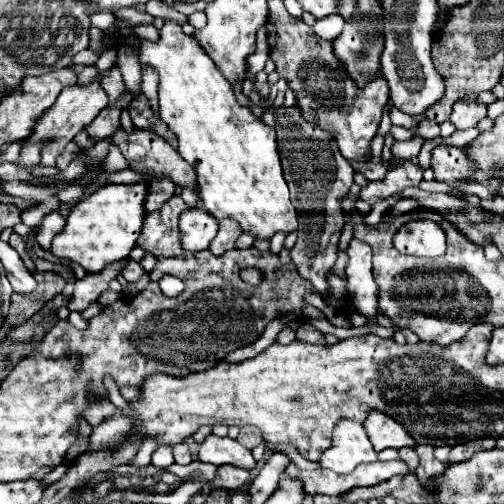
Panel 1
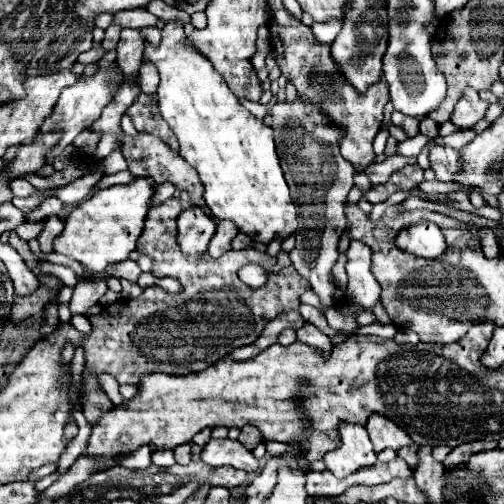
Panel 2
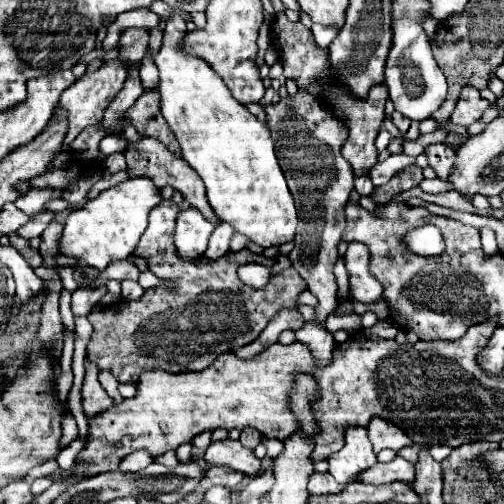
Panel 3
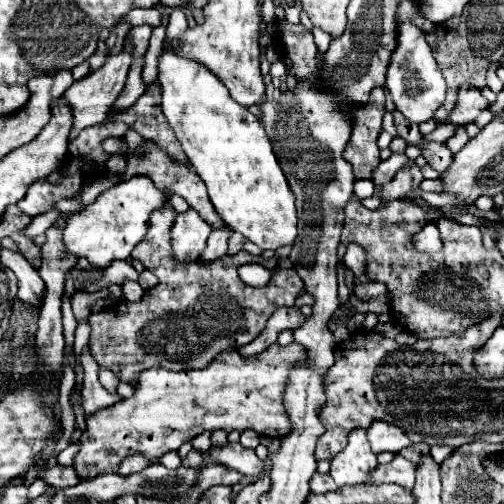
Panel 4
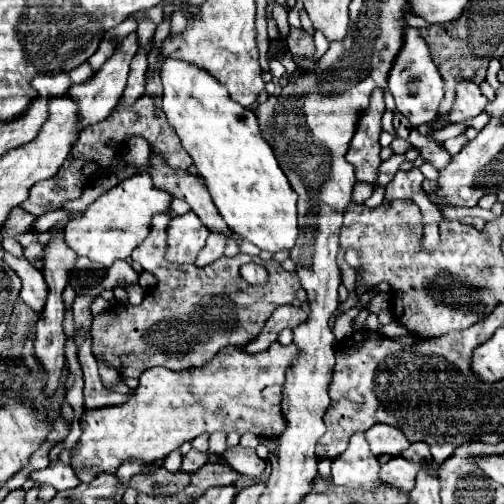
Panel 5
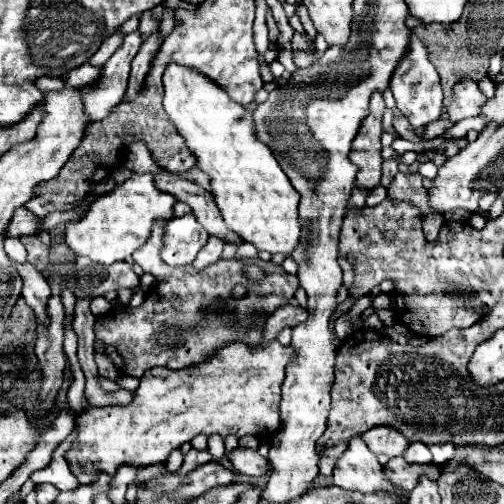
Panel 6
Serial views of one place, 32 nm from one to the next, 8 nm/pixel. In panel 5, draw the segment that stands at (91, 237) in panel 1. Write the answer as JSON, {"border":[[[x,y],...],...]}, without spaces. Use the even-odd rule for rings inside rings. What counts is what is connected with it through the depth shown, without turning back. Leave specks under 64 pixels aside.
{"border":[[[146,172],[134,174],[132,178],[104,192],[94,204],[88,206],[84,214],[70,218],[64,228],[64,240],[78,256],[88,256],[92,262],[102,266],[108,266],[116,260],[126,260],[130,258],[132,250],[148,236],[152,216],[170,212],[170,202],[172,196],[154,188],[152,178]]]}

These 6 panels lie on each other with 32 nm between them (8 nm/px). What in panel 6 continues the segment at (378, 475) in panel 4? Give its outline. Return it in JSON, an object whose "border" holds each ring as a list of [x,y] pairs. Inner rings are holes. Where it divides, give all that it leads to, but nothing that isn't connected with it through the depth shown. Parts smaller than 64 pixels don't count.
{"border":[[[392,458],[386,464],[386,474],[392,484],[402,486],[406,492],[410,492],[420,476],[428,476],[430,480],[438,480],[444,466],[438,464],[408,464],[404,458]]]}

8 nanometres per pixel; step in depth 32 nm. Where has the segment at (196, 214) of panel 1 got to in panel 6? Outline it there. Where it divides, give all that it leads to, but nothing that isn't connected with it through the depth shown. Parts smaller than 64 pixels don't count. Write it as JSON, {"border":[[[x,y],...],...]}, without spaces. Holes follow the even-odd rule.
{"border":[[[194,214],[172,218],[164,232],[162,260],[172,266],[192,264],[198,250],[206,244],[208,232],[198,224]]]}

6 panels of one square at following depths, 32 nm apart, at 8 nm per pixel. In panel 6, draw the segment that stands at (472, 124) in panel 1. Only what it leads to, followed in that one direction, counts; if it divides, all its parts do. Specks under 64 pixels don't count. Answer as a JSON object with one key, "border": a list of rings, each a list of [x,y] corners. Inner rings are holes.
{"border":[[[460,80],[452,90],[452,102],[448,106],[448,118],[452,122],[478,116],[486,102],[486,96],[478,90],[474,80]]]}

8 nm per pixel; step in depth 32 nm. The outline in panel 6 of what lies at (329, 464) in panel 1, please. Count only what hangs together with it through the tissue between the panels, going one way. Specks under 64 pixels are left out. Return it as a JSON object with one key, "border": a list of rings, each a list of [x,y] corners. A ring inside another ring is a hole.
{"border":[[[354,436],[348,444],[348,450],[340,456],[334,468],[334,484],[344,490],[358,490],[362,494],[378,490],[392,492],[392,496],[400,496],[400,500],[406,502],[406,492],[402,488],[396,488],[384,476],[384,466],[360,436]]]}

